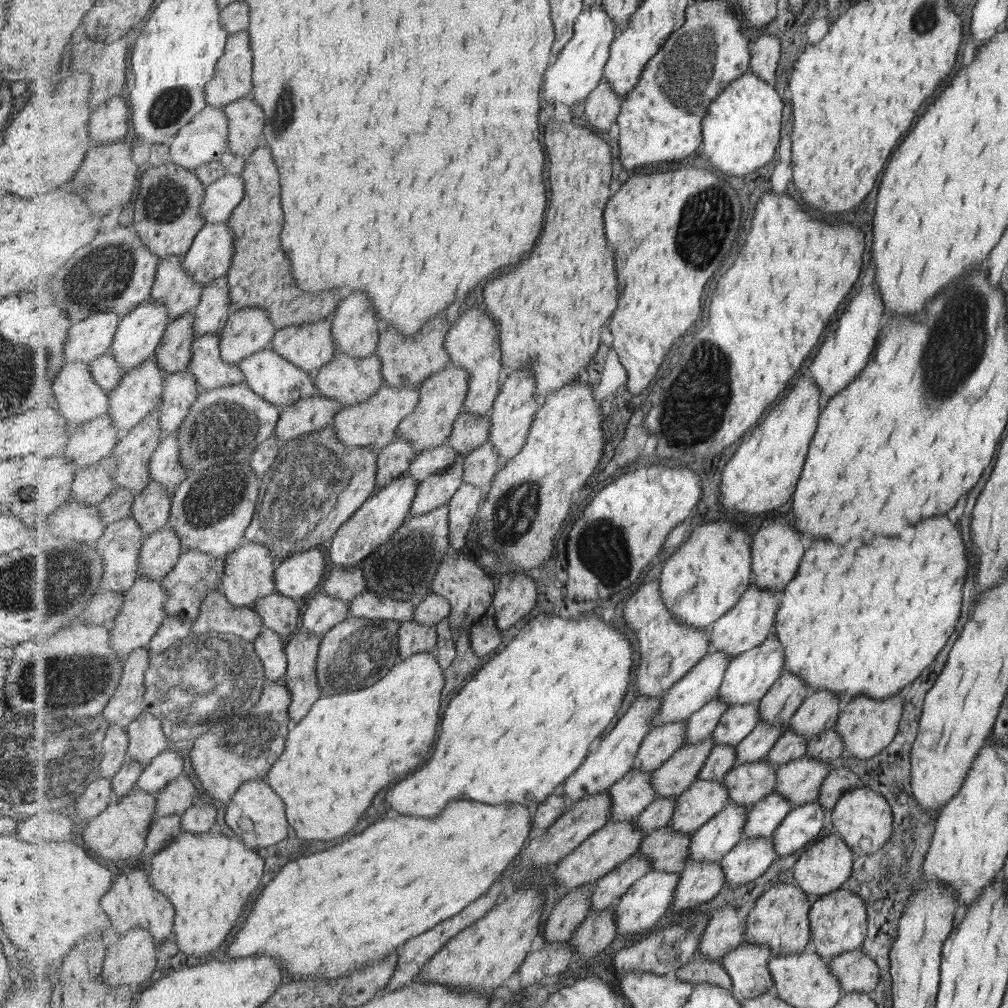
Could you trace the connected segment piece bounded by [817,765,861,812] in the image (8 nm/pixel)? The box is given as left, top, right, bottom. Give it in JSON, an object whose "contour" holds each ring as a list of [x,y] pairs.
{"contour":[[[838,765],[822,783],[818,802],[824,810],[832,812],[845,792],[859,788],[860,782],[860,778],[852,770]]]}

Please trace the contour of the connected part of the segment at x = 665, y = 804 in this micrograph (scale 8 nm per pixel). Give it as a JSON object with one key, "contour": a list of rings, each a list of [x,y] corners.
{"contour":[[[658,796],[636,819],[636,826],[647,835],[671,824],[677,804],[676,796]]]}

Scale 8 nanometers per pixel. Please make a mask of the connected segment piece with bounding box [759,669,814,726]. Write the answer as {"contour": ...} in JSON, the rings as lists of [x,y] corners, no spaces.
{"contour":[[[785,669],[771,690],[760,700],[760,722],[780,726],[791,722],[814,688]]]}

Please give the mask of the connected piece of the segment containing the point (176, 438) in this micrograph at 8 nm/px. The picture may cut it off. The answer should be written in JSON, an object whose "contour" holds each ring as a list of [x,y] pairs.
{"contour":[[[172,432],[160,442],[153,453],[150,469],[152,478],[159,482],[169,494],[175,494],[178,486],[188,477],[189,472],[182,463],[180,432]]]}

